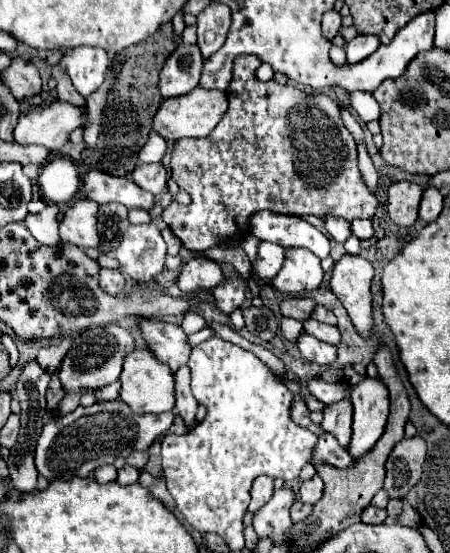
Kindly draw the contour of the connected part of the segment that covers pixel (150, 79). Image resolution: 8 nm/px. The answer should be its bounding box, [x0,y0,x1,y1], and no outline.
[81,22,181,178]

